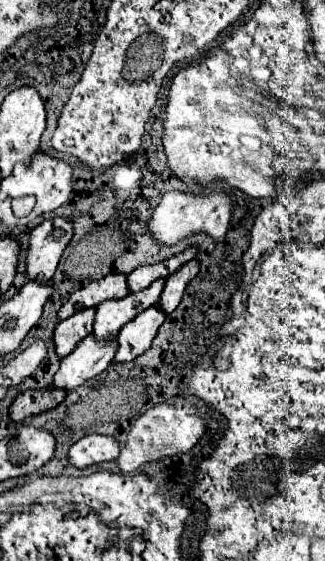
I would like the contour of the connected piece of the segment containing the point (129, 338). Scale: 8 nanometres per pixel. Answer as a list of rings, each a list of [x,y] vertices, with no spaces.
[[[158,305],[148,307],[146,311],[142,311],[142,315],[136,315],[136,317],[134,317],[130,323],[126,323],[126,327],[122,327],[122,331],[118,333],[120,349],[118,349],[116,357],[114,357],[114,361],[116,361],[116,363],[132,361],[132,359],[136,359],[138,355],[142,355],[142,353],[150,347],[150,343],[152,343],[156,331],[158,331],[158,327],[160,327],[164,321],[166,321],[166,313],[164,313]]]

